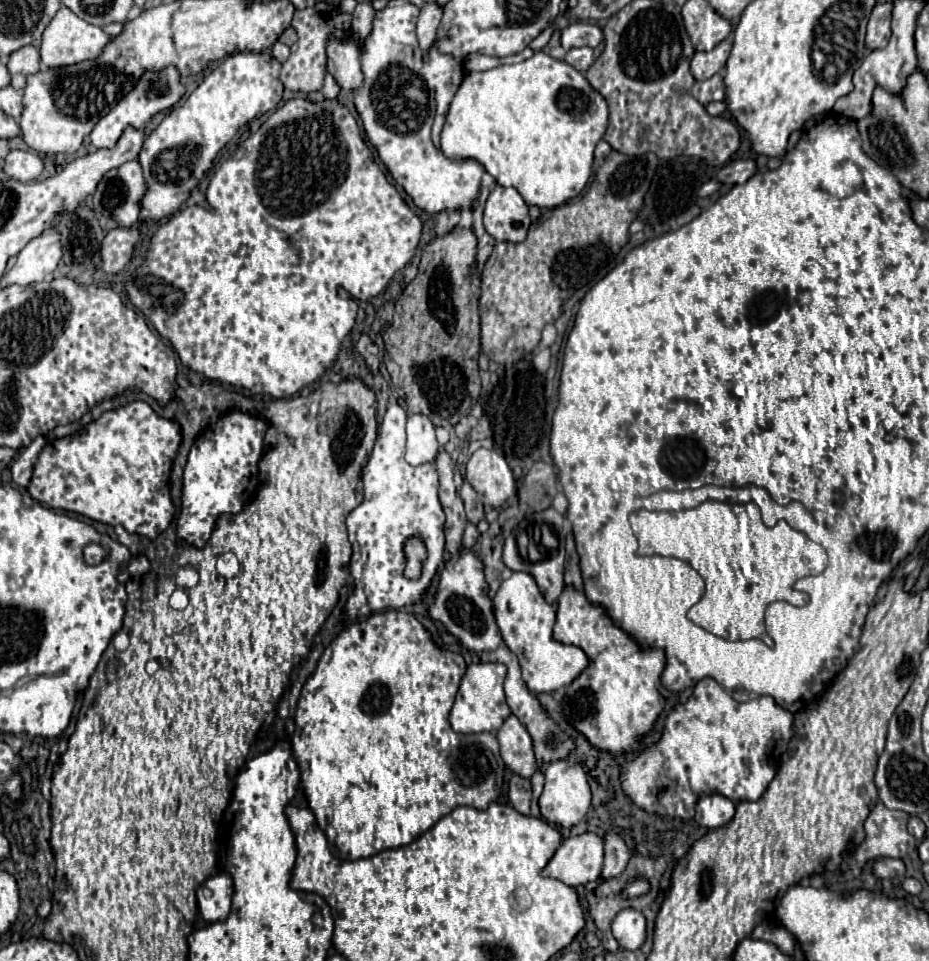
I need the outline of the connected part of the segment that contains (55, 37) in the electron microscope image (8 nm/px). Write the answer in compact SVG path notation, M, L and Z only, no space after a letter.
M64 4L60 6L58 14L52 18L52 22L46 26L44 34L42 34L42 44L40 44L40 56L44 66L54 68L54 66L68 66L68 64L78 64L84 60L92 60L96 58L102 48L106 46L106 42L112 36L108 36L106 32L102 32L102 28L88 24L86 20L78 18L70 8L66 8Z

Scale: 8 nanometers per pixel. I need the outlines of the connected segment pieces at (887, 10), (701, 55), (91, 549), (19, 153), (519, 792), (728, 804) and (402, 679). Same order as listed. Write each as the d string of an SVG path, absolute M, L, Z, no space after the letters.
M892 2L876 4L872 10L872 16L868 20L868 32L866 32L866 48L876 50L884 48L890 40L890 20L892 20Z
M722 40L714 50L710 52L696 52L690 62L690 72L696 80L712 78L716 72L720 72L726 66L726 60L730 56L732 44L728 40Z
M88 544L84 548L84 562L86 564L100 564L106 556L106 550L100 544Z
M10 150L4 164L4 172L20 182L34 182L42 174L42 168L42 160L30 150Z
M512 776L510 784L508 784L508 798L510 798L510 804L514 806L514 810L528 816L530 814L530 798L532 798L530 780L520 778L520 776Z
M702 794L694 806L696 810L696 816L694 820L708 828L708 830L714 830L714 828L720 828L724 824L728 824L734 816L734 802L722 794Z
M380 612L372 614L372 618L348 626L320 656L316 672L302 688L298 708L296 708L296 730L294 730L294 758L300 766L300 786L306 794L310 810L316 814L316 822L320 830L328 838L330 852L340 860L358 860L374 856L382 850L400 848L410 844L414 838L430 830L438 818L450 814L456 806L472 806L476 810L486 810L486 806L498 798L502 780L504 780L504 762L498 752L498 740L490 732L482 732L478 736L458 734L452 730L448 722L448 712L454 704L454 696L458 692L460 680L466 672L466 662L460 654L446 652L438 648L430 636L430 632L408 612Z

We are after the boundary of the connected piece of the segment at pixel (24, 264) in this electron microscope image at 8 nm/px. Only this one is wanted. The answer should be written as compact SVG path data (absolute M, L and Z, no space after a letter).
M44 232L32 238L16 258L16 264L4 274L2 286L34 284L52 274L62 258L62 244L58 232Z

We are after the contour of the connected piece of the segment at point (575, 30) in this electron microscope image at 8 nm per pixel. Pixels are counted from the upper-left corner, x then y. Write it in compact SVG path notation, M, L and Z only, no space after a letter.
M570 22L562 32L560 32L560 44L570 50L574 46L590 46L596 48L602 42L604 34L596 24L590 22Z

